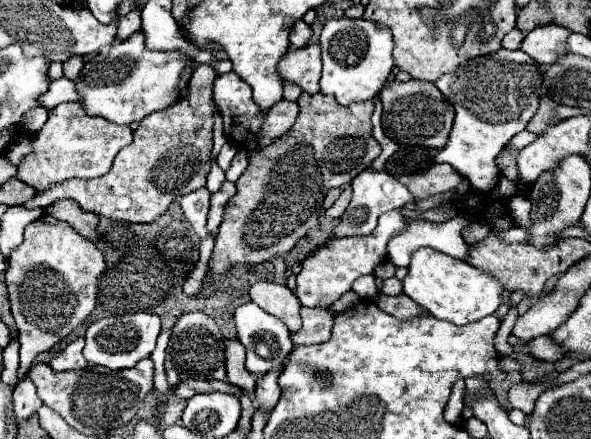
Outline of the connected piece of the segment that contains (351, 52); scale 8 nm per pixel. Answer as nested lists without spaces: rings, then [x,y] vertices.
[[[329,20],[321,32],[321,48],[323,48],[323,76],[321,76],[321,92],[333,94],[339,104],[365,102],[373,100],[387,76],[393,70],[393,38],[387,28],[377,28],[367,20]]]

